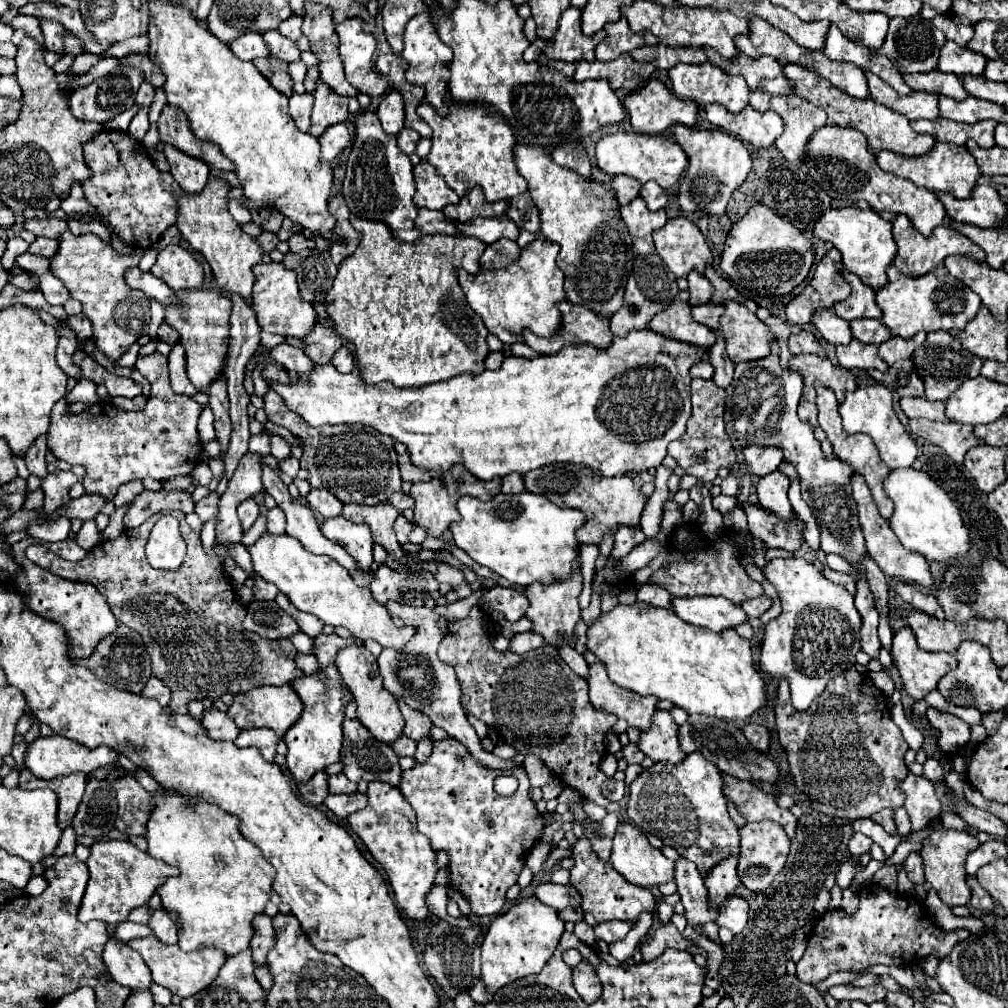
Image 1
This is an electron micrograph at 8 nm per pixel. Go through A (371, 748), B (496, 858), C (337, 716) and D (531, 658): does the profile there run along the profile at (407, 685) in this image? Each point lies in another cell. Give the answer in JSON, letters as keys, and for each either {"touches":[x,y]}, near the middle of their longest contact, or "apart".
{"A":"apart","B":{"touches":[478,759]},"C":"apart","D":{"touches":[453,669]}}

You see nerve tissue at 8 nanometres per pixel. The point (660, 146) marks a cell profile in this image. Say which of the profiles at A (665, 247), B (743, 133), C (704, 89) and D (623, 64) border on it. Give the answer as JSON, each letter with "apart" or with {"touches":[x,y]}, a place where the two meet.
{"A":"apart","B":"apart","C":"apart","D":"apart"}

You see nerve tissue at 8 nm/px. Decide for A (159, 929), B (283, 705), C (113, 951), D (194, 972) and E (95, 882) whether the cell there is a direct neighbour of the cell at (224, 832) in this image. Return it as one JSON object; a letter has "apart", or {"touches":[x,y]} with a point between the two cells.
{"A":{"touches":[175,922]},"B":"apart","C":"apart","D":{"touches":[201,949]},"E":{"touches":[166,864]}}

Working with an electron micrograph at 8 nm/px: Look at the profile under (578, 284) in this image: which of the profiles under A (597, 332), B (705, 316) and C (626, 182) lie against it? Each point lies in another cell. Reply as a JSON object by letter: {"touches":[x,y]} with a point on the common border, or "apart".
{"A":{"touches":[588,308]},"B":"apart","C":{"touches":[616,197]}}

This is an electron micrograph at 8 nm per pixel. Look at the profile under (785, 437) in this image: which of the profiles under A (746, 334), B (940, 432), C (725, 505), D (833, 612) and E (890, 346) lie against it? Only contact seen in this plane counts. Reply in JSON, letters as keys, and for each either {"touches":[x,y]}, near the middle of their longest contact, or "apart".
{"A":{"touches":[751,360]},"B":"apart","C":"apart","D":{"touches":[861,622]},"E":"apart"}

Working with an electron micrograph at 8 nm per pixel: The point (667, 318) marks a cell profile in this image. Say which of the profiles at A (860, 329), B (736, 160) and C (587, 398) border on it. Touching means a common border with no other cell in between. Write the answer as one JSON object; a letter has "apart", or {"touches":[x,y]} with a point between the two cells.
{"A":"apart","B":"apart","C":{"touches":[678,340]}}

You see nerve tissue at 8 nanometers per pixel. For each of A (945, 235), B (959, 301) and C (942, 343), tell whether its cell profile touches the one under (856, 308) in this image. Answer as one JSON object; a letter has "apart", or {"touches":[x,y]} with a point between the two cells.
{"A":"apart","B":{"touches":[878,305]},"C":"apart"}

